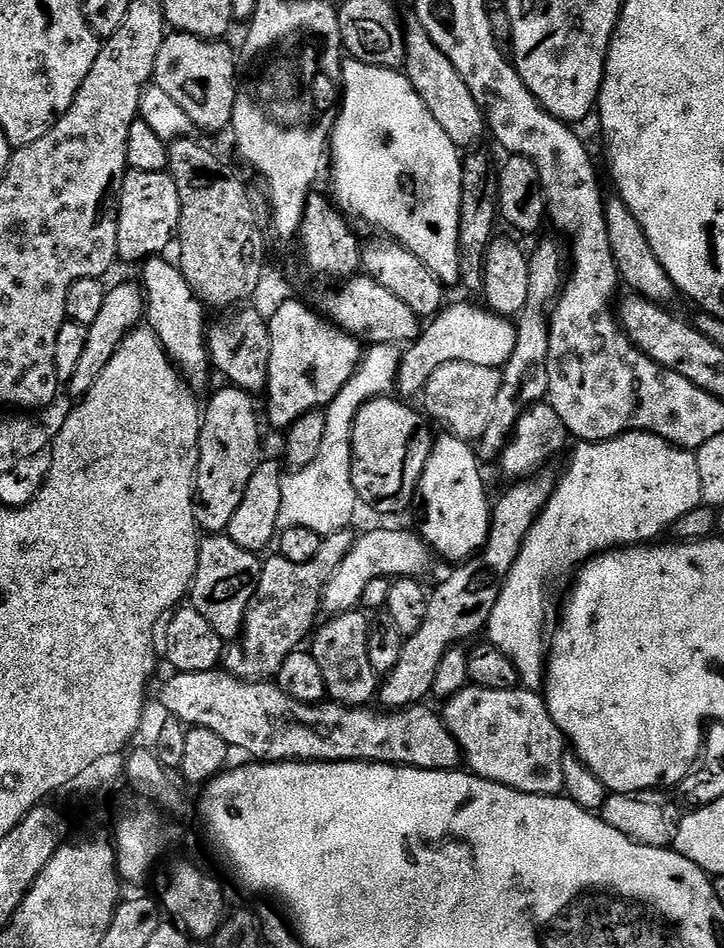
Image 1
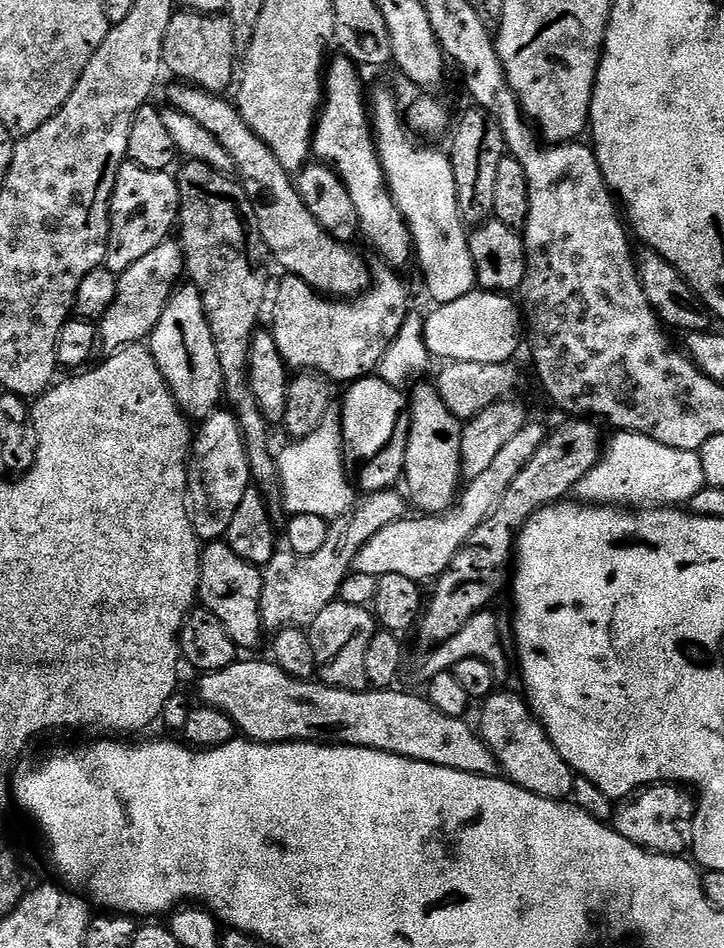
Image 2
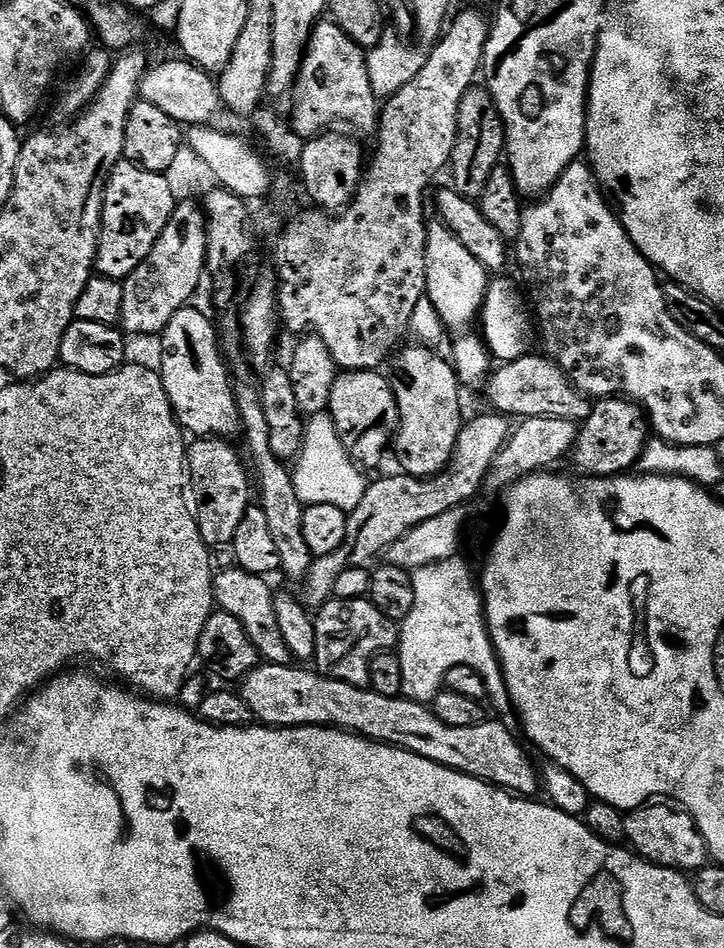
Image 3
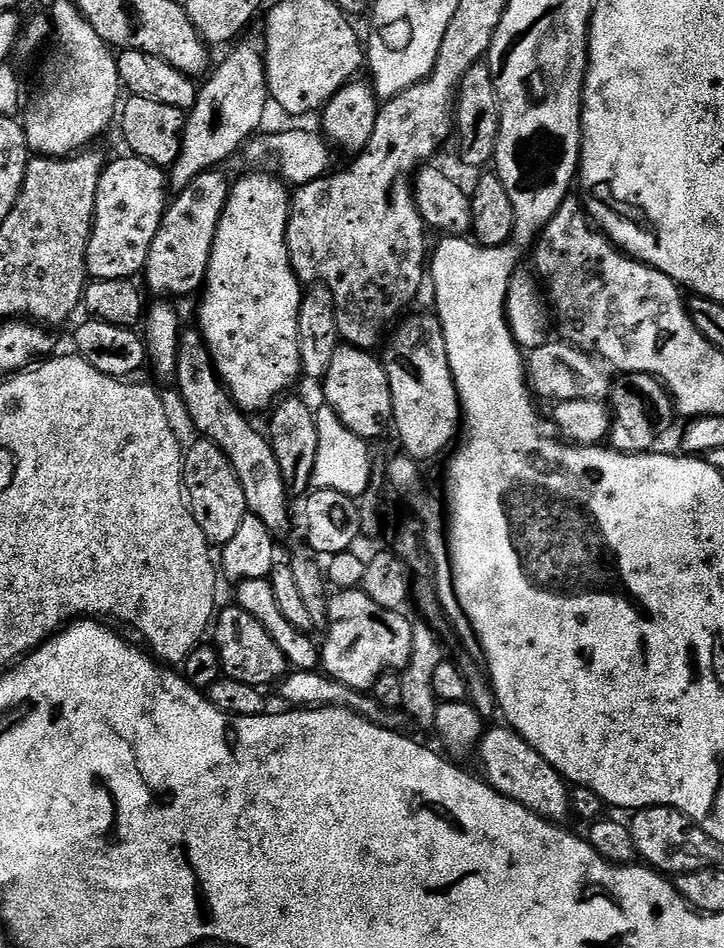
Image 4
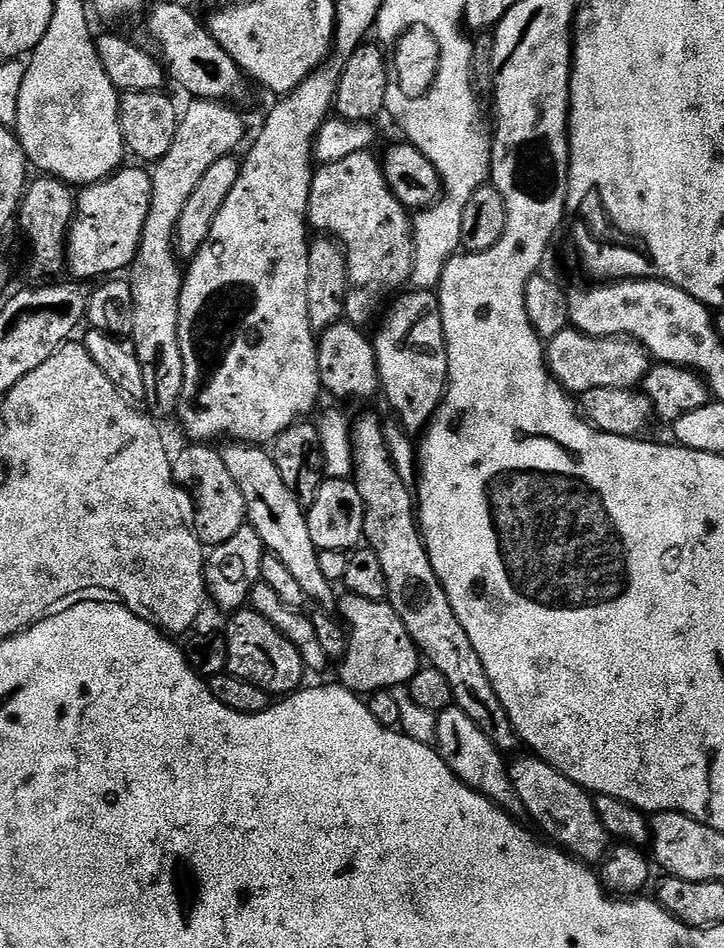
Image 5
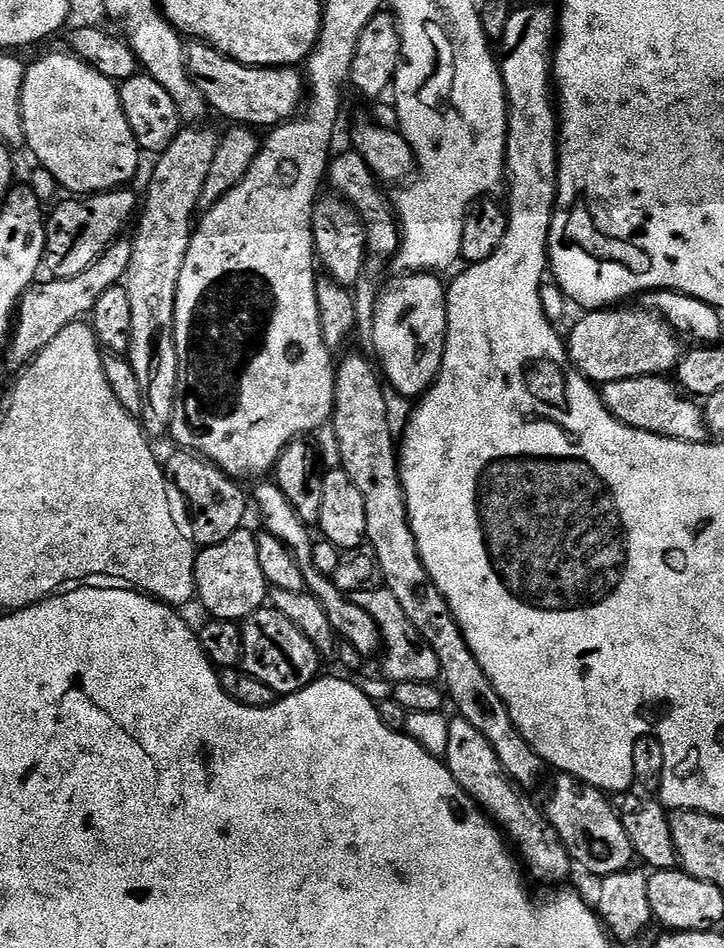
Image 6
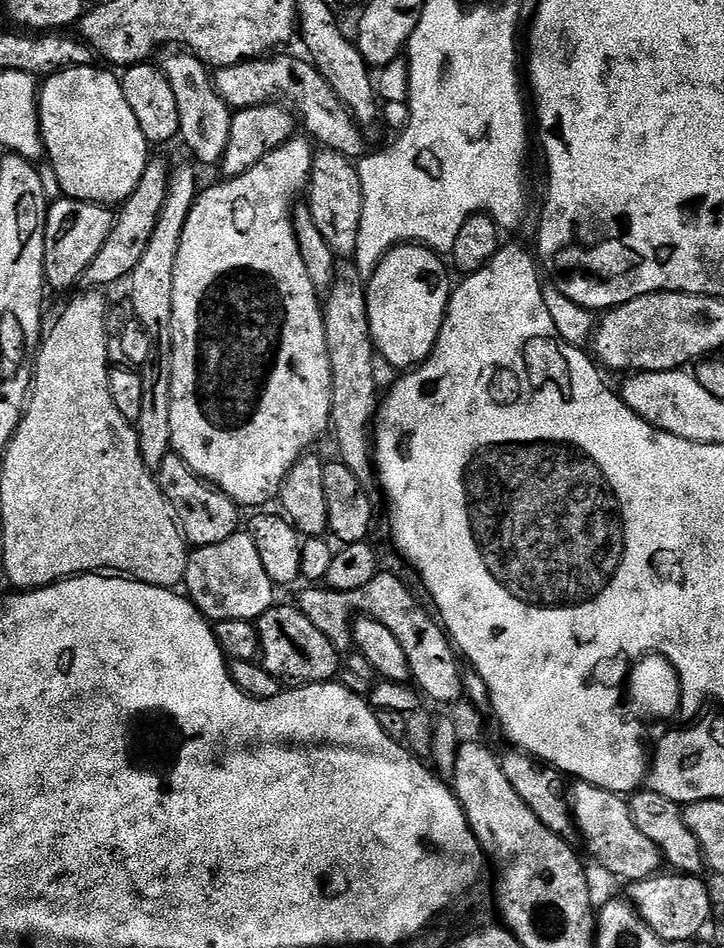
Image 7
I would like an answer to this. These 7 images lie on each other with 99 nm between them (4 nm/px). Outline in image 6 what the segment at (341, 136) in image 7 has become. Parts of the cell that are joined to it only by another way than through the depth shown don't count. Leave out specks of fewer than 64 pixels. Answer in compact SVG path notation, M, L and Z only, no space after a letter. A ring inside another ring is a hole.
M192 42L187 45L188 53L188 73L193 82L202 90L206 98L209 109L226 119L232 120L233 125L247 126L253 130L271 130L281 124L288 123L297 115L296 112L305 107L306 104L306 80L300 76L295 67L286 68L256 68L253 64L240 64L237 60L232 60L229 56L224 56L217 48L211 48L209 44L203 42Z

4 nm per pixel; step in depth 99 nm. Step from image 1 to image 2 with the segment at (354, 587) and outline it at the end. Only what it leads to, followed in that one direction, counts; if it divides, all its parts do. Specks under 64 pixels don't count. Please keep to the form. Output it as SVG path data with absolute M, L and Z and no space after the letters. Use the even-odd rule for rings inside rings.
M529 422L514 438L514 442L510 442L510 446L506 446L506 450L494 458L490 470L486 470L486 474L478 474L478 478L471 480L463 489L458 506L443 514L421 515L421 520L405 518L378 530L378 534L374 534L374 538L370 538L370 542L366 542L366 546L356 555L355 571L377 578L401 576L417 582L435 581L452 566L452 559L467 544L474 530L478 530L478 526L492 516L492 511L500 504L502 493L510 486L510 482L514 482L514 478L518 478L526 462L534 458L545 439L546 428Z

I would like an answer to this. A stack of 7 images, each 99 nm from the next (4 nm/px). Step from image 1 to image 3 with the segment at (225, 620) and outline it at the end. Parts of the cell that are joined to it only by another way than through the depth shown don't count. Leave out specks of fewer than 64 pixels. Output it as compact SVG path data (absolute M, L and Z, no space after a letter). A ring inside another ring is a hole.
M231 566L225 572L217 571L212 582L212 595L217 609L226 614L234 614L238 622L246 630L250 642L254 642L260 651L261 661L270 664L292 664L290 646L286 646L282 638L282 629L278 626L278 618L274 614L274 588L262 576L255 576L239 566Z

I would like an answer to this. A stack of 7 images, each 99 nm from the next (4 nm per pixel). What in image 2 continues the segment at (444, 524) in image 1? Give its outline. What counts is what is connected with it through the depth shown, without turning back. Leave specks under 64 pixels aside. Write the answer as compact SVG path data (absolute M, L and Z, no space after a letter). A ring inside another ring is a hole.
M420 384L410 392L412 429L408 435L403 479L408 480L407 495L424 514L443 514L457 503L461 491L462 421L455 416L440 397L439 387Z

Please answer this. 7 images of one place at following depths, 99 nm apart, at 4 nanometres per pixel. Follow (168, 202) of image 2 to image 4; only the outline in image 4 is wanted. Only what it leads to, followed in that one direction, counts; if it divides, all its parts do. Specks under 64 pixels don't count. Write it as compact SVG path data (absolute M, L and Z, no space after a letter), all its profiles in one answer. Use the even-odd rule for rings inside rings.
M124 154L121 160L109 159L98 182L92 233L86 250L89 277L92 280L131 280L139 277L144 263L148 261L150 242L154 242L154 234L158 234L158 226L169 200L165 169L131 154Z

